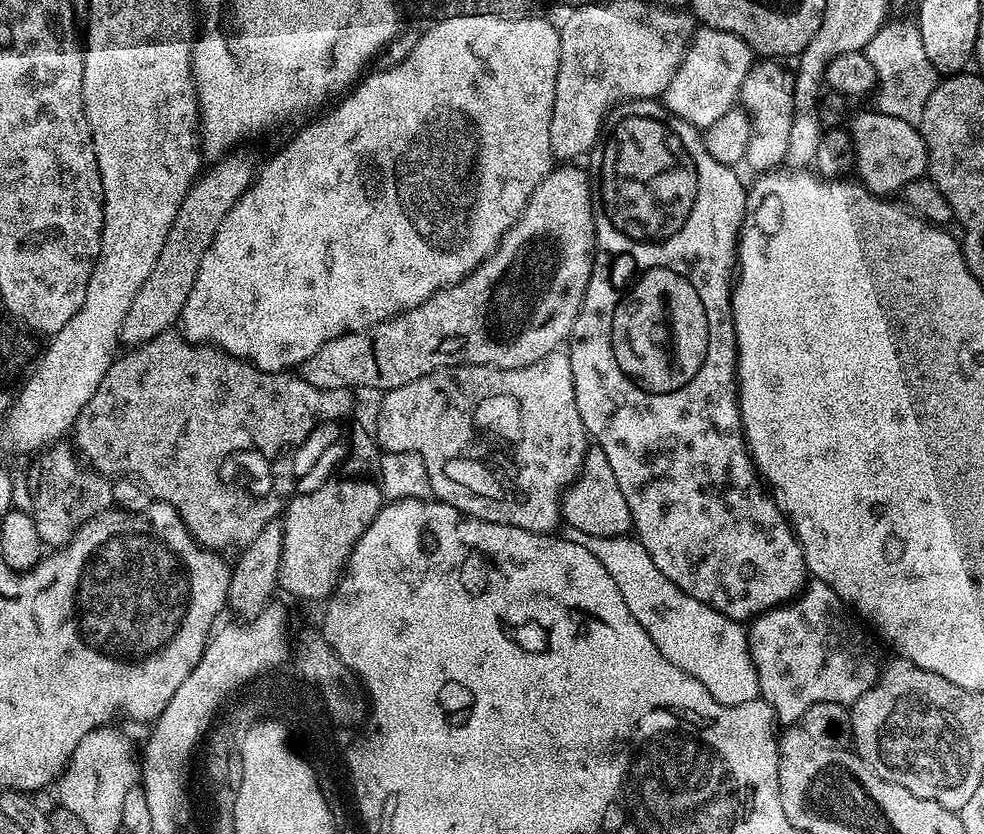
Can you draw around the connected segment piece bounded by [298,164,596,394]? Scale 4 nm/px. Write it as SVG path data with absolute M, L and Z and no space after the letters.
M572 164L566 165L565 168L553 167L548 176L542 178L542 182L536 187L534 194L530 194L528 205L522 210L522 214L514 222L514 226L510 226L510 230L500 239L500 243L497 244L494 251L469 276L464 276L457 284L452 284L449 288L440 288L430 298L426 298L426 302L422 302L405 312L399 312L396 316L391 316L389 320L378 322L366 330L342 334L338 338L326 342L318 350L314 350L314 354L310 354L310 358L306 358L306 362L298 365L300 379L310 382L310 386L318 386L322 390L373 388L377 394L383 394L398 386L406 386L406 382L414 382L431 372L440 372L443 368L456 368L459 364L481 364L491 368L521 368L546 358L546 354L557 351L563 345L560 343L563 340L565 343L571 337L572 327L578 318L578 310L582 306L582 298L586 294L586 286L592 273L592 255L596 253L596 231L594 230L594 214L592 213L593 199L594 188L590 183L590 176L587 176L582 169L575 168Z

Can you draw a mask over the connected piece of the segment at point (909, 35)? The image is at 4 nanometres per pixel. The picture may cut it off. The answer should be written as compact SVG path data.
M904 21L900 26L892 26L882 34L876 34L864 49L865 56L874 66L877 86L875 107L877 111L904 122L919 125L926 101L936 89L940 76L930 58L926 55L926 48L920 42L920 29L913 23Z

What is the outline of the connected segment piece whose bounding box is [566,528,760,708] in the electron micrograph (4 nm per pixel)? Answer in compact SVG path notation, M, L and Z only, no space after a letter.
M568 528L566 538L578 542L578 546L586 546L586 550L606 566L606 574L614 578L630 614L638 626L646 630L666 662L674 662L678 670L690 674L690 678L698 678L698 682L710 690L710 698L728 708L760 699L758 674L750 658L748 634L741 621L731 620L726 614L698 602L698 598L690 598L690 594L678 590L678 586L654 566L654 558L650 558L646 546L642 546L635 535L595 536Z

